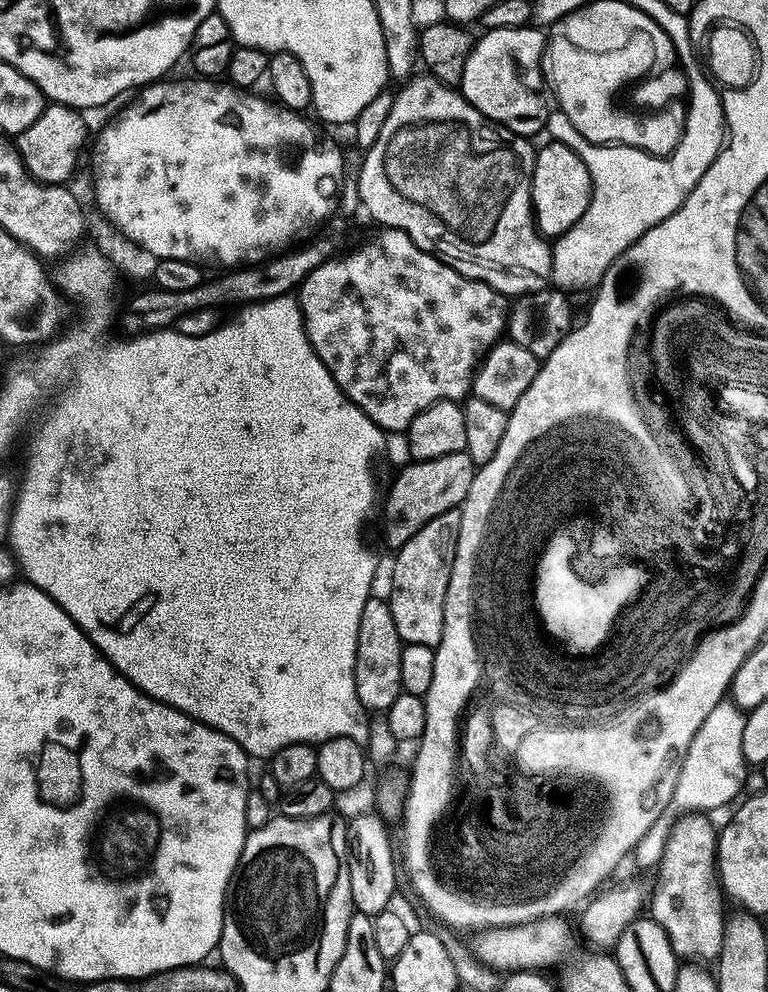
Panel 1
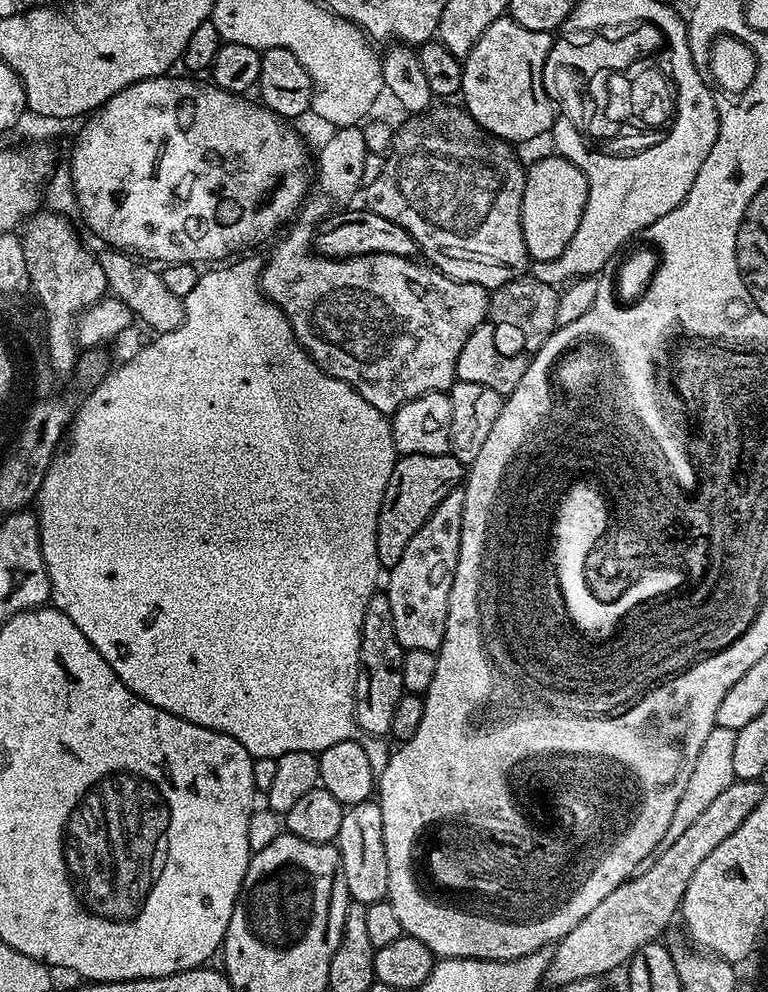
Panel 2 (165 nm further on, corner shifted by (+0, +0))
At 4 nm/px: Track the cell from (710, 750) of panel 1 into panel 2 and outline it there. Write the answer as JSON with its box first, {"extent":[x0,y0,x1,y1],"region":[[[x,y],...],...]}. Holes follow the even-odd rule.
{"extent":[636,727,736,874],"region":[[[725,727],[712,728],[710,735],[706,738],[706,743],[702,746],[702,751],[698,754],[698,762],[694,764],[694,772],[690,774],[690,781],[687,782],[686,790],[683,791],[682,798],[679,799],[677,809],[674,810],[674,821],[670,822],[669,829],[664,837],[658,842],[654,850],[650,850],[642,862],[638,864],[636,874],[644,874],[654,866],[666,854],[670,847],[678,842],[679,838],[685,834],[687,827],[691,825],[703,813],[714,799],[718,798],[726,790],[727,786],[735,781],[734,768],[734,742],[736,732],[726,730]]]}

